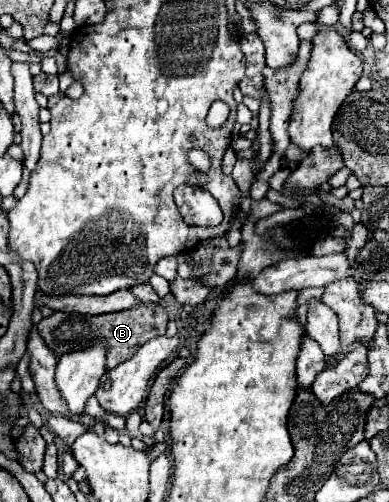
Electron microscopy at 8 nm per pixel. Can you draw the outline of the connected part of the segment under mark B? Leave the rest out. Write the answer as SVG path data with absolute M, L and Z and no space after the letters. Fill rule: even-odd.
M143 303L141 307L127 309L123 313L109 313L109 315L79 315L79 313L53 311L53 315L41 319L37 329L39 329L39 335L43 337L45 345L57 357L61 357L63 353L69 353L69 351L103 345L107 349L107 369L113 369L119 363L133 357L135 351L149 339L153 339L157 335L165 335L167 313L161 305L155 305L155 303Z

